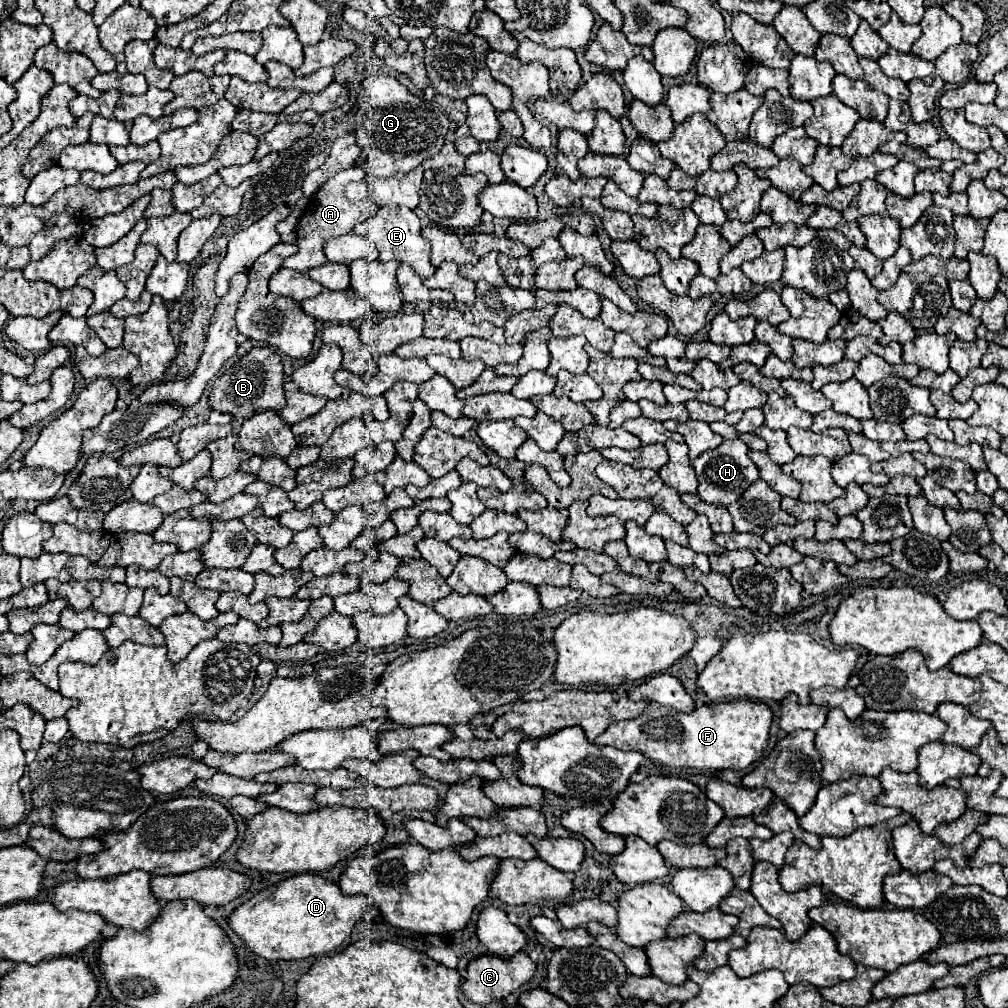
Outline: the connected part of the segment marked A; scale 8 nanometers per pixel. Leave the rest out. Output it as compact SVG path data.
M352 166L352 168L346 168L346 170L340 170L336 172L318 192L316 196L312 196L312 200L308 202L308 208L304 210L304 216L300 218L300 224L298 224L298 254L290 256L284 260L284 268L292 268L292 270L298 270L298 272L308 272L310 268L316 268L316 266L322 266L326 262L326 258L322 256L322 246L326 244L326 240L334 238L334 236L342 236L342 234L348 234L352 232L352 228L374 216L378 206L372 202L372 200L362 200L362 202L350 202L346 198L346 190L344 186L348 182L361 182L364 181L366 173L360 166Z

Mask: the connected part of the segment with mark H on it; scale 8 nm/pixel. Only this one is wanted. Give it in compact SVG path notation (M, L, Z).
M724 440L718 448L700 454L692 462L692 468L694 468L696 478L700 482L698 496L704 502L710 502L716 506L728 506L728 504L736 502L744 494L744 490L760 478L758 468L748 458L748 446L742 440Z

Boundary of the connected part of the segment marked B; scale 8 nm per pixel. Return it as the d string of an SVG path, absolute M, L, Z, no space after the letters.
M252 348L246 352L234 366L230 366L222 376L218 376L210 390L210 406L216 412L232 414L234 418L250 418L256 412L264 410L282 410L286 404L284 398L284 372L280 356L270 348Z

